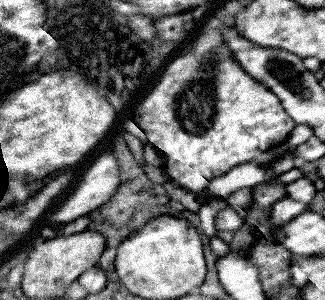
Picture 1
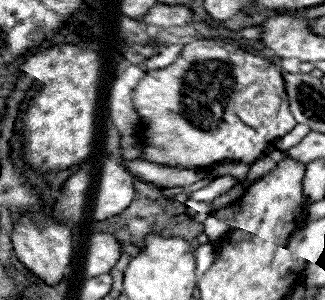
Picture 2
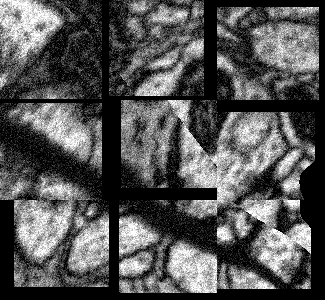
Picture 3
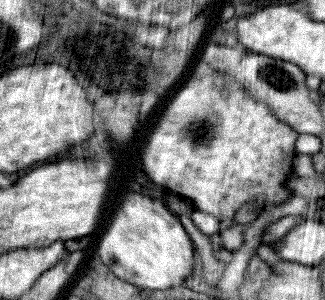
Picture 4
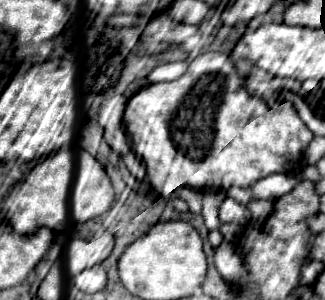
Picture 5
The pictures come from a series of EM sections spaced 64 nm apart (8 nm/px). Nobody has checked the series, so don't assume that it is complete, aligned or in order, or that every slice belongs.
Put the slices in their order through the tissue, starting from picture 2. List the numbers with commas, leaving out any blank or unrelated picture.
2, 3, 5, 1, 4

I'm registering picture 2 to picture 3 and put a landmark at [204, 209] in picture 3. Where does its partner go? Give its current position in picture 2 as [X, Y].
[177, 163]

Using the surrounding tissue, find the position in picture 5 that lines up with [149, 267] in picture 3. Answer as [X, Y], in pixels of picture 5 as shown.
[107, 281]

